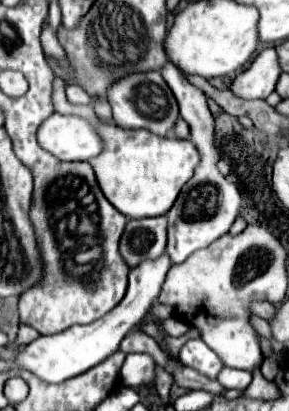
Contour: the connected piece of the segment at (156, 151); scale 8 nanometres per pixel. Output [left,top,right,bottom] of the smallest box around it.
[54,93,198,219]

